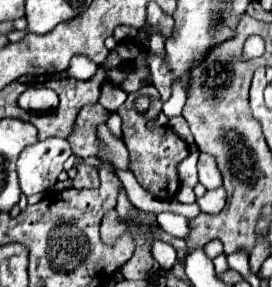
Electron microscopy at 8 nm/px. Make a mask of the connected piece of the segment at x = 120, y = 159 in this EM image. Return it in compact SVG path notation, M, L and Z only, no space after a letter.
M101 125L99 129L101 129L99 137L105 141L105 147L99 153L99 159L109 159L109 161L113 161L113 165L117 169L127 171L129 169L129 153L127 153L127 147L123 145L121 139L115 139L111 135L111 131L107 129L107 125Z

